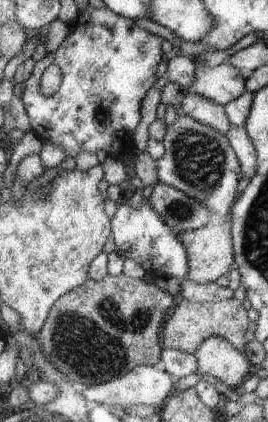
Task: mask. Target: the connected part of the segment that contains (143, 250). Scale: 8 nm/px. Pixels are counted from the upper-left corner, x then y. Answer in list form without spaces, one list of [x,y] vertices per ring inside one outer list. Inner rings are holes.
[[[144,197],[138,208],[133,208],[129,201],[122,200],[113,216],[112,228],[115,252],[123,261],[134,260],[155,280],[171,277],[186,279],[189,272],[187,248],[163,221],[159,212],[153,208],[153,204],[149,204],[149,198]]]

